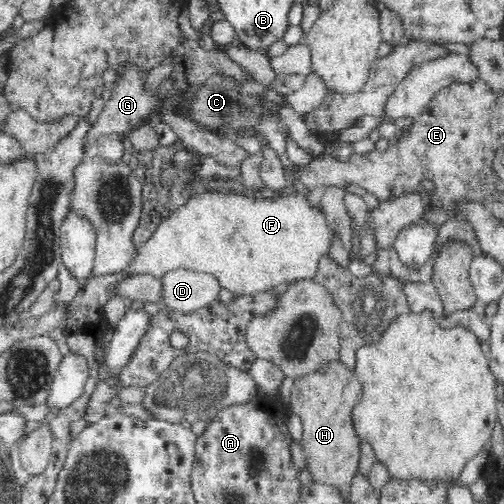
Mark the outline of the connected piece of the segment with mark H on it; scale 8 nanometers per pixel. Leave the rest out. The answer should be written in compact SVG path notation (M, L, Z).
M328 358L320 364L321 368L294 380L295 395L291 398L291 412L300 417L303 429L303 450L307 465L315 482L333 484L349 498L349 487L358 469L361 454L361 439L354 428L353 409L357 406L362 392L362 382L356 370L340 358Z

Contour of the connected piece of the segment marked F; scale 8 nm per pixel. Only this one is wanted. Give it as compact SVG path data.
M294 193L276 197L276 200L257 199L252 196L247 197L246 195L241 194L194 194L186 206L181 206L174 214L172 214L172 216L169 216L168 220L165 220L160 224L158 230L154 233L154 236L152 236L150 240L147 240L145 245L142 245L139 248L137 257L131 262L131 264L116 275L124 276L124 274L134 275L148 273L156 278L160 278L162 272L168 272L174 268L187 268L188 270L211 274L216 278L218 284L222 288L230 290L230 292L233 292L237 296L255 295L256 293L270 291L272 288L284 284L284 282L291 284L300 279L312 279L314 272L316 272L316 264L318 264L320 254L324 254L324 252L328 251L328 242L330 242L330 231L328 231L326 225L324 225L324 217L322 217L322 213L318 211L317 207L311 208L310 202L307 199L302 196L297 196Z

